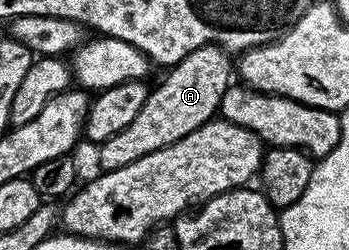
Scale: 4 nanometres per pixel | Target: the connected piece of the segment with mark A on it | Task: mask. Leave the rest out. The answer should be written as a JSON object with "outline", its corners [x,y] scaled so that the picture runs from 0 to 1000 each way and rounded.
{"outline":[[[622,176],[573,184],[573,200],[550,200],[519,248],[496,260],[464,324],[433,348],[424,408],[401,436],[401,456],[344,520],[344,536],[321,536],[295,576],[278,580],[281,672],[295,688],[344,680],[344,664],[367,664],[367,648],[390,648],[390,632],[413,632],[413,616],[436,616],[447,600],[470,600],[470,584],[493,584],[493,568],[516,568],[550,520],[585,504],[628,460],[633,396],[642,368],[665,340],[665,224],[645,192]]]}

